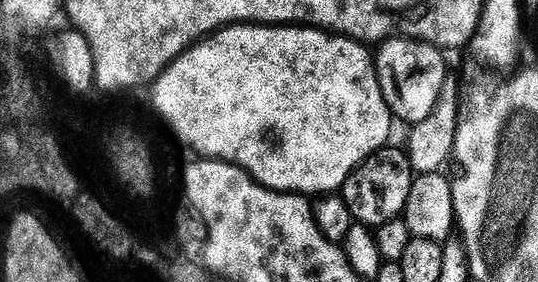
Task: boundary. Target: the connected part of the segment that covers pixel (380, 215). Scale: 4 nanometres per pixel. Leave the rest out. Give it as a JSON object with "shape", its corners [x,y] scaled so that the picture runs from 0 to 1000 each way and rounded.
{"shape":[[[708,525],[658,606],[632,670],[632,691],[654,745],[660,784],[701,816],[725,780],[742,777],[753,755],[760,677],[773,613],[762,582],[762,557],[745,525]]]}

